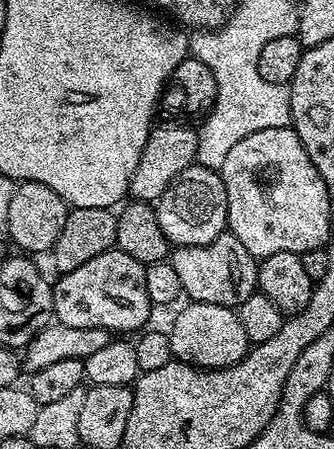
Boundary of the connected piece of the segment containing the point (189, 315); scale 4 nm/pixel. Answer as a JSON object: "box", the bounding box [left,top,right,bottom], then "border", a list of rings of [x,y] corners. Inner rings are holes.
{"box":[168,303,250,368],"border":[[[185,303],[185,308],[176,316],[172,328],[168,332],[173,357],[186,364],[194,364],[197,368],[229,368],[234,366],[248,353],[250,341],[246,338],[246,330],[242,330],[242,322],[238,322],[235,308],[214,306],[213,304]]]}

